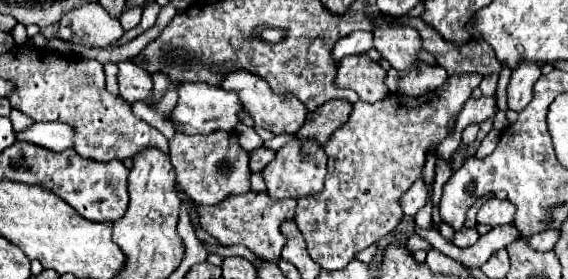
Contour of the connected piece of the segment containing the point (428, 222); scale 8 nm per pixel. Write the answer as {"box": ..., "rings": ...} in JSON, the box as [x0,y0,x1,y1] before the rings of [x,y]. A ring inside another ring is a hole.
{"box":[415,184,433,228],"rings":[[[433,184],[427,186],[429,190],[429,198],[427,198],[427,205],[425,205],[419,212],[415,215],[415,223],[420,228],[433,228],[432,224],[432,200],[431,194],[433,192]]]}

